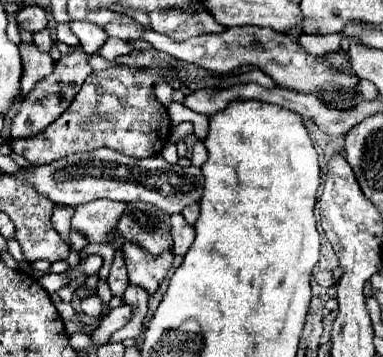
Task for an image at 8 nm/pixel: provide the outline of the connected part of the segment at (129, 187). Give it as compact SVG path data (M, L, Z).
M101 147L87 153L67 155L55 163L43 167L29 167L27 173L17 173L19 181L27 181L35 185L35 189L47 195L53 203L63 205L81 205L95 199L113 199L123 203L147 201L167 213L179 213L185 205L197 203L201 199L201 169L199 167L179 167L167 163L161 155L147 159L133 159L121 155L113 149Z

